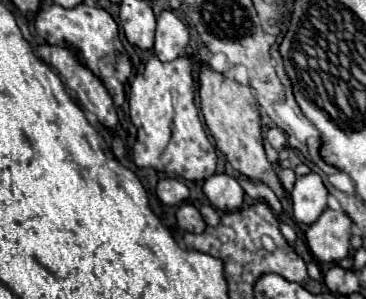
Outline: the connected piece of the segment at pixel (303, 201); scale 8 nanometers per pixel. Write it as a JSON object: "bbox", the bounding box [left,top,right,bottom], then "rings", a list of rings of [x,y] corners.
{"bbox":[290,172,328,224],"rings":[[[310,172],[296,180],[290,196],[292,196],[296,222],[312,224],[320,216],[320,212],[326,208],[328,190],[322,178],[316,172]]]}

